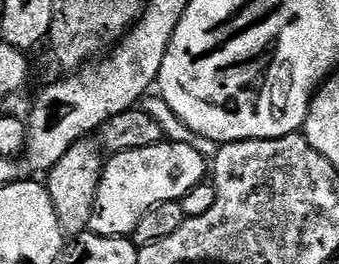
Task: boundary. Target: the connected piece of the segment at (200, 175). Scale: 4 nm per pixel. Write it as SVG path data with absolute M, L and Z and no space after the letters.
M153 144L144 150L128 150L127 152L115 152L105 161L102 177L99 182L99 190L96 194L94 213L91 216L89 231L96 236L124 236L129 237L140 222L140 218L152 206L160 202L181 201L188 190L192 190L197 184L203 183L208 176L208 160L201 156L190 144Z

